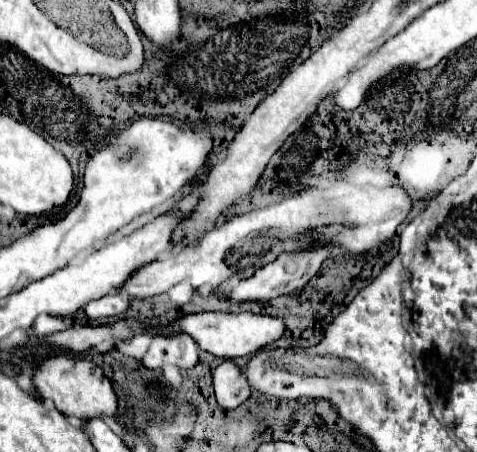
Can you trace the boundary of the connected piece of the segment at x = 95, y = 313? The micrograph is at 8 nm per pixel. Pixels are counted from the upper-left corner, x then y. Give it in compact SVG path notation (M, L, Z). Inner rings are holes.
M111 294L103 296L99 300L91 300L85 306L85 314L89 320L99 320L99 318L115 318L119 316L125 308L129 306L129 298L123 294Z

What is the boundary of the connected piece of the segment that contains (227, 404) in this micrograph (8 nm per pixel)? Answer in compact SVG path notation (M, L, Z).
M229 360L215 368L213 388L215 388L217 404L225 410L237 408L239 404L243 404L251 396L249 384L247 384L245 376L241 374L241 368Z

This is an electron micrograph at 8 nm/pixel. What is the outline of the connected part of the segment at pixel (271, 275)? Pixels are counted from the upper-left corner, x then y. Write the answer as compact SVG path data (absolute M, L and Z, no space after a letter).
M315 248L311 252L301 252L301 254L291 254L291 252L283 252L283 256L279 256L279 260L259 268L259 272L255 272L255 276L251 276L249 280L239 282L239 286L231 292L229 296L229 304L233 306L241 306L245 302L257 302L257 300L273 300L285 294L293 294L295 290L301 290L321 268L321 262L329 256L327 248Z

